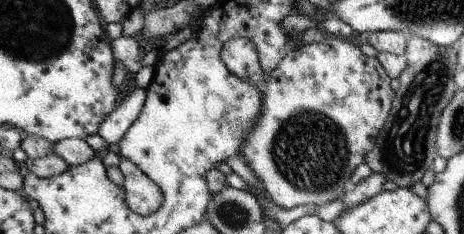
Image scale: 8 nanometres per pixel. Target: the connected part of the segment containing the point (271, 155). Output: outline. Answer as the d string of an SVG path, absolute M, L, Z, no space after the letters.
M325 36L323 42L311 41L301 45L299 48L292 50L284 59L279 60L277 68L271 72L271 74L265 74L260 63L258 62L257 48L255 48L255 42L249 40L249 38L236 37L235 39L229 40L225 48L223 49L223 58L225 64L228 65L229 72L233 72L237 78L253 84L259 88L259 92L266 96L263 99L263 108L261 108L261 118L259 118L259 124L255 126L255 130L251 130L249 134L249 140L245 140L245 146L241 148L238 157L243 158L249 168L255 172L255 176L261 180L263 188L267 190L267 195L275 202L277 206L282 209L289 210L298 206L304 206L307 204L315 204L317 207L331 203L335 201L335 198L341 198L343 196L343 184L351 178L353 170L356 170L368 152L371 152L373 146L375 146L376 138L381 132L381 128L385 124L389 111L391 110L391 102L395 97L395 92L391 88L391 77L388 72L385 72L384 66L380 64L377 58L369 58L361 52L358 43L350 39L342 39L337 36Z

